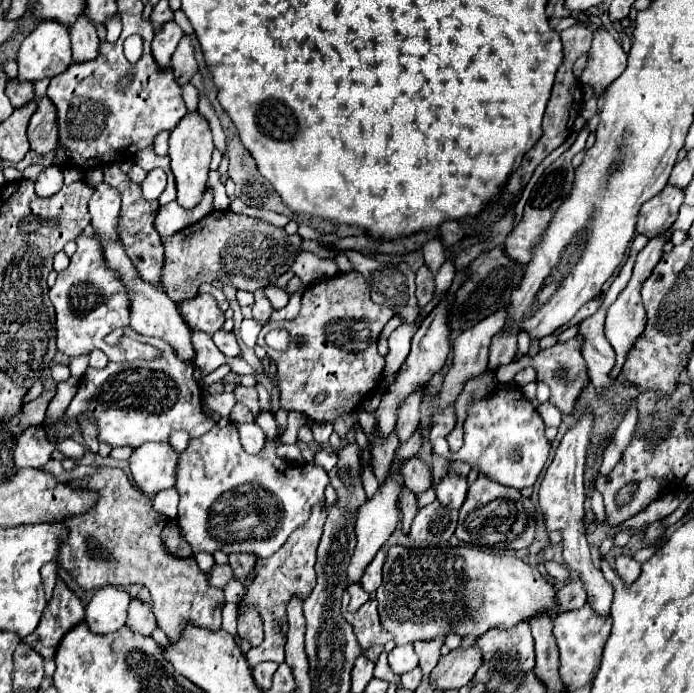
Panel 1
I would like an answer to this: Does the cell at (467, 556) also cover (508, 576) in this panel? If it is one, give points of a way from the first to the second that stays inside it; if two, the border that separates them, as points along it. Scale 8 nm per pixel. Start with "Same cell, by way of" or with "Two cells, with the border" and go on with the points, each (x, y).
Same cell, by way of (486, 571)

